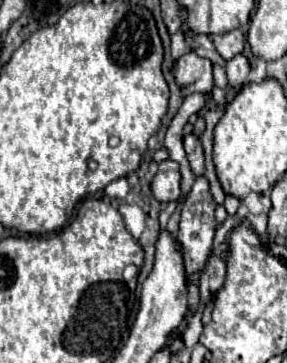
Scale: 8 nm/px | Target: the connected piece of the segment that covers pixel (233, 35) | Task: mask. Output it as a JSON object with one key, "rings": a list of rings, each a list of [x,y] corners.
{"rings":[[[232,30],[224,36],[210,36],[210,38],[224,60],[232,60],[234,56],[238,56],[244,50],[244,42],[246,42],[242,30]]]}

